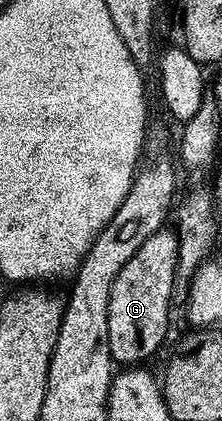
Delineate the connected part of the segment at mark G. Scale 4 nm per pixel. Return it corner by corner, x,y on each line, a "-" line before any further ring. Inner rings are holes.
161,229
142,241
142,249
122,265
122,273
114,277
108,306
108,344
116,365
140,365
156,350
164,347
167,311
171,308
171,285
178,261
177,232
-
124,363
124,364
120,364

